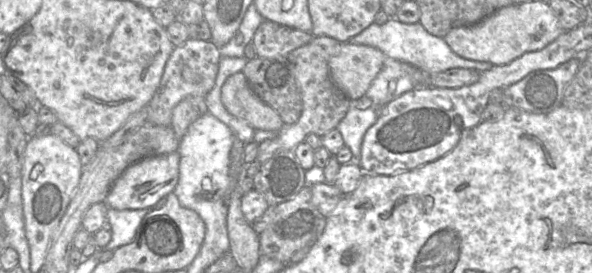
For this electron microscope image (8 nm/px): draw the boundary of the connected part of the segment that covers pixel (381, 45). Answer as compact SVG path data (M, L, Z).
M391 17L382 25L373 22L348 42L375 47L381 50L388 59L396 59L411 64L428 76L452 68L473 69L481 73L494 66L489 62L474 61L458 56L451 50L444 38L430 34L419 22L406 24Z

